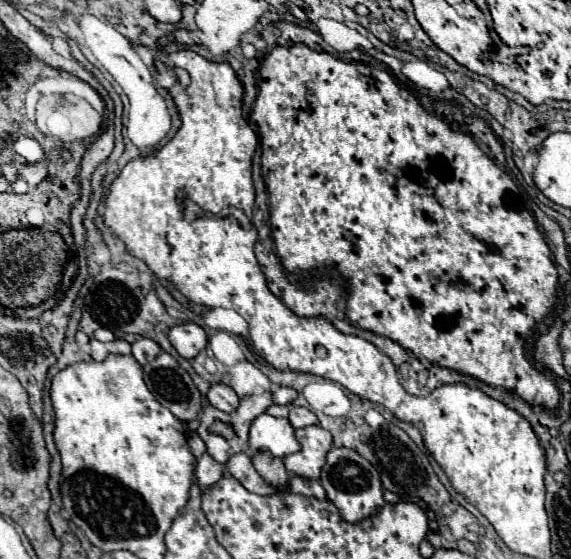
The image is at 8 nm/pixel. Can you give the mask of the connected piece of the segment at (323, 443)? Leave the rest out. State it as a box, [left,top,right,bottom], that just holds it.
[284,426,332,480]

